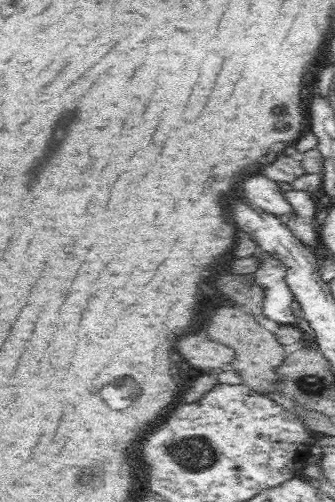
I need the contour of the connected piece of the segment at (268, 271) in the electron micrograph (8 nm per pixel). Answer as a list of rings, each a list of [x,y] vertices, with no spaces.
[[[267,254],[262,259],[262,267],[255,276],[257,282],[265,288],[266,296],[262,303],[262,313],[265,317],[277,321],[281,325],[296,323],[291,309],[294,295],[284,282],[284,267],[276,259]]]

